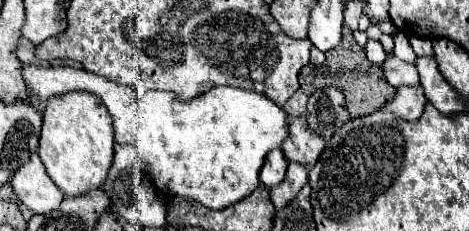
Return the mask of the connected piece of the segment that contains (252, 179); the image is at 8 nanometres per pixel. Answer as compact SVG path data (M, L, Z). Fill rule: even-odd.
M24 65L24 81L30 87L32 95L42 101L70 91L92 91L96 97L102 99L112 117L114 141L130 143L138 149L140 161L152 177L154 187L164 195L196 201L208 209L224 209L248 197L258 187L258 175L264 165L264 157L268 155L268 151L282 147L282 141L288 137L286 111L276 107L264 95L240 87L214 87L208 93L182 103L166 91L148 91L138 97L130 87L120 87L108 79L102 79L100 75L72 67Z

